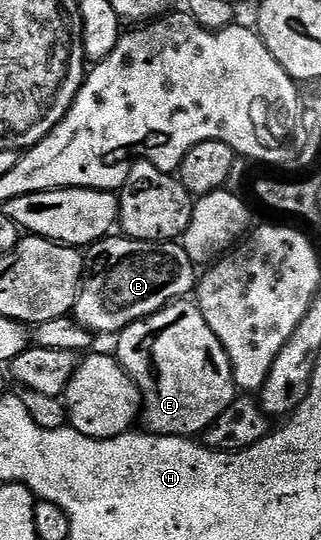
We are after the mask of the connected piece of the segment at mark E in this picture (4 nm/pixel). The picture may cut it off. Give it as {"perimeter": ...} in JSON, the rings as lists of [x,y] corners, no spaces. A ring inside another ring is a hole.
{"perimeter":[[[179,300],[172,302],[162,310],[157,310],[157,312],[149,314],[146,318],[141,318],[138,322],[132,323],[131,326],[121,331],[117,335],[116,341],[118,341],[118,350],[116,349],[117,360],[122,365],[123,370],[128,372],[130,379],[138,386],[138,393],[140,395],[140,422],[141,425],[146,425],[143,427],[149,433],[176,436],[177,438],[190,438],[191,436],[201,435],[234,402],[236,387],[234,377],[232,376],[232,364],[228,360],[228,352],[224,352],[220,340],[216,340],[216,332],[212,332],[212,328],[208,328],[208,320],[204,320],[200,308],[193,301]]]}

